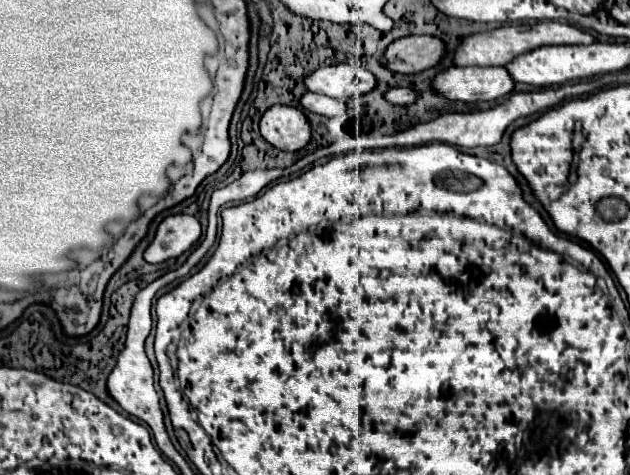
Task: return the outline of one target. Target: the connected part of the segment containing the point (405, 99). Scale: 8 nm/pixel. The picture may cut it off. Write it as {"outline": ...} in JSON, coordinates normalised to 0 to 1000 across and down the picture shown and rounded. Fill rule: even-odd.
{"outline":[[[629,183],[629,187],[616,187],[610,196],[610,208],[622,221],[651,221],[654,213],[660,213],[660,192],[654,187],[641,187],[641,183]]]}

